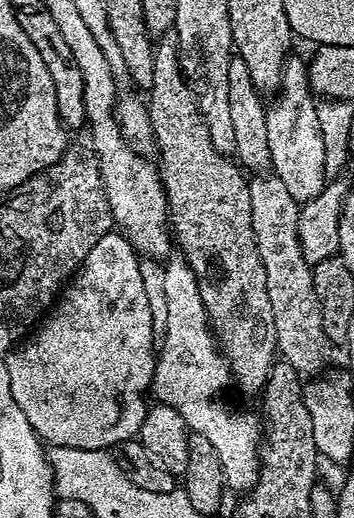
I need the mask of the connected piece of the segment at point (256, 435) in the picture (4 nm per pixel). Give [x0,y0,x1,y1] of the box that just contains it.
[151,258,263,493]

